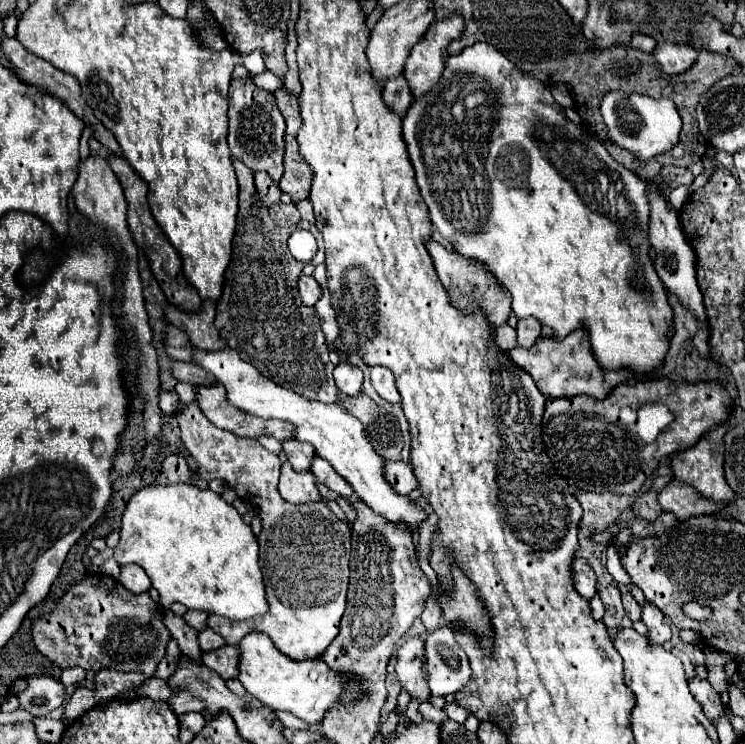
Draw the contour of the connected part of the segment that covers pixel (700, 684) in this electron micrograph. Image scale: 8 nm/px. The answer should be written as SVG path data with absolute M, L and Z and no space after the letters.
M691 679L689 681L689 689L693 693L693 697L701 703L703 707L703 713L711 719L711 721L717 721L717 717L721 715L723 711L723 703L719 699L719 693L711 687L711 683L707 679Z

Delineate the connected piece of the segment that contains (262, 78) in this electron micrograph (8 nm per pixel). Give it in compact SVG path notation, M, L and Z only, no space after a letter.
M265 71L261 75L255 75L253 77L253 83L259 87L259 89L265 89L265 91L279 91L279 89L285 89L283 85L283 79L277 79L277 75L273 75L271 71Z

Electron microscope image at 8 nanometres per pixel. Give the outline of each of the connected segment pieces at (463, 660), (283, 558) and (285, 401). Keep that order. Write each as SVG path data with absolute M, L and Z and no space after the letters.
M437 627L427 635L423 665L433 695L453 695L471 679L469 659L449 627Z
M191 403L181 411L179 429L187 451L197 461L197 475L205 481L221 477L237 493L249 493L251 503L257 505L263 519L263 531L257 539L261 545L259 563L265 575L269 613L243 621L209 615L207 625L231 645L237 645L247 631L261 631L267 633L273 645L289 659L317 659L337 637L339 621L345 611L351 551L349 525L337 519L323 501L295 505L281 499L277 491L279 457L263 449L255 439L237 437L215 427L205 419L197 403Z
M193 347L193 361L205 371L213 373L213 377L225 387L229 403L233 407L251 413L261 419L283 419L295 425L293 437L297 441L309 441L321 459L327 459L333 469L351 483L355 495L367 503L373 511L385 515L389 521L405 521L411 529L419 525L427 515L407 497L397 495L391 485L383 477L383 459L373 451L373 445L367 441L363 433L363 425L357 417L349 415L339 403L321 403L305 399L281 385L265 379L253 365L239 359L237 351L221 349L221 351L197 351Z

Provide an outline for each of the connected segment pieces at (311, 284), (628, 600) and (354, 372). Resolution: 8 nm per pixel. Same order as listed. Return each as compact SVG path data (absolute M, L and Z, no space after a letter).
M301 275L301 279L297 281L297 289L299 289L301 301L309 307L313 307L317 303L317 299L321 297L321 289L319 289L317 281L313 277L307 277L307 275Z
M627 593L627 595L623 597L623 607L625 607L627 617L629 617L633 623L635 623L635 621L641 621L641 607L639 607L639 603L633 599L631 593Z
M343 361L335 367L333 375L335 375L335 383L337 383L339 391L343 391L345 395L357 395L361 391L363 371L357 365Z

